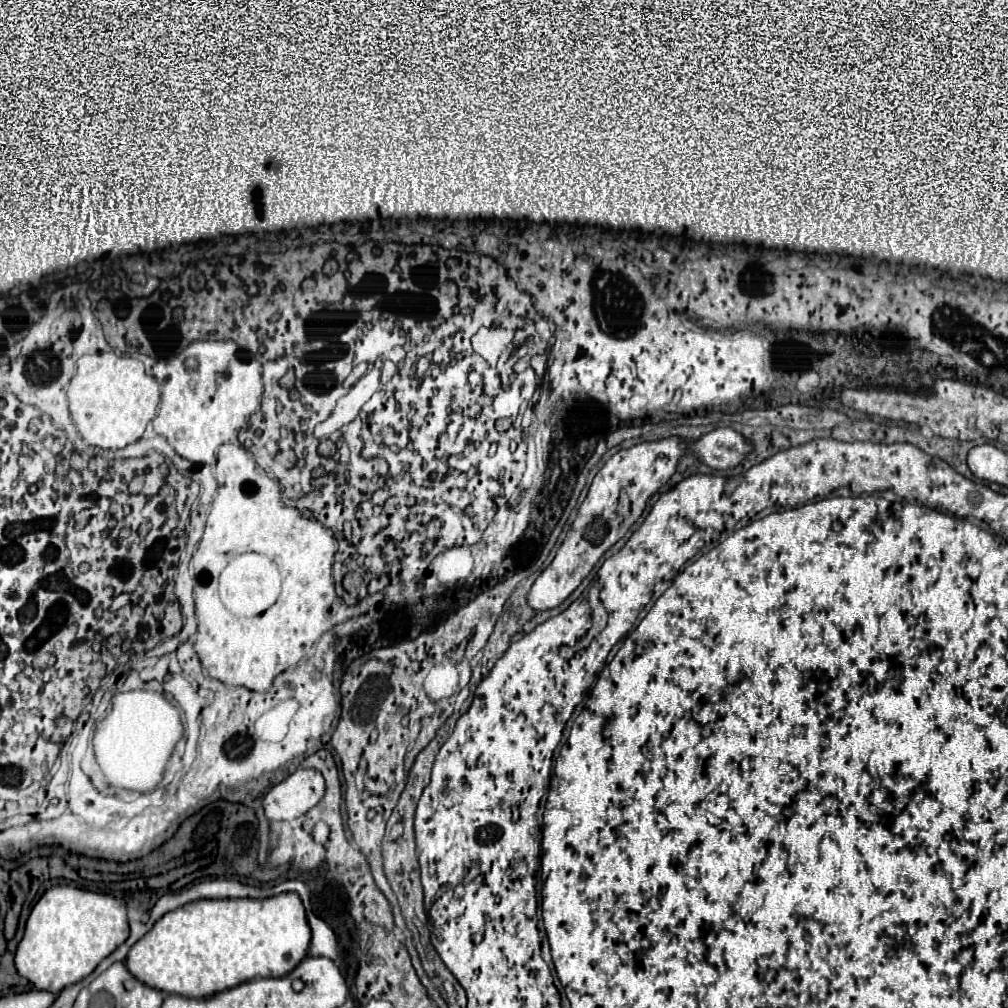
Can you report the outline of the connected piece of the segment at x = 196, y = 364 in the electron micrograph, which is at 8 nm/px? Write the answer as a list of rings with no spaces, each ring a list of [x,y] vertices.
[[[195,341],[169,361],[159,361],[153,375],[161,385],[159,413],[153,429],[187,461],[215,463],[219,445],[237,437],[261,403],[263,383],[259,361],[235,341]]]

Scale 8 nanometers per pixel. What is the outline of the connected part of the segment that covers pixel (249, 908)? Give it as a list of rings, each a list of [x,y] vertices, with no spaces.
[[[281,893],[269,899],[203,899],[163,915],[153,929],[131,947],[127,969],[153,989],[203,999],[257,977],[285,977],[307,957],[309,943],[311,929],[297,893]]]

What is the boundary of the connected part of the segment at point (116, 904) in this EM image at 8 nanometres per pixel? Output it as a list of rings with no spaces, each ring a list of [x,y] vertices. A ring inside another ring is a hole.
[[[72,883],[54,885],[33,907],[25,935],[15,953],[15,967],[35,989],[59,993],[95,971],[129,937],[127,907],[123,899],[101,895]]]

